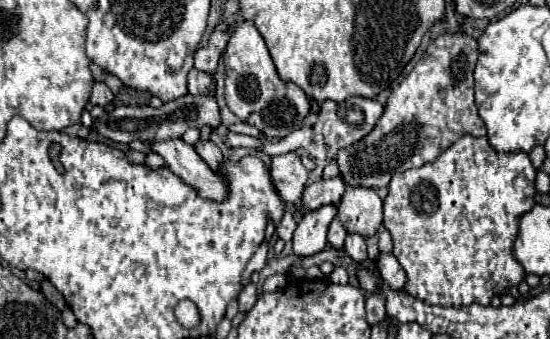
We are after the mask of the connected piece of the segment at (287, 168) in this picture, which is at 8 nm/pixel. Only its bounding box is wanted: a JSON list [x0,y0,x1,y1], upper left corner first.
[269,153,307,211]

